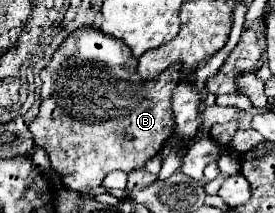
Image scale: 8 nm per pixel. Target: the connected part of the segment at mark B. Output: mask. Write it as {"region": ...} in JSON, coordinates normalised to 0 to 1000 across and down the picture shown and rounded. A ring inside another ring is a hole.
{"region":[[[295,122],[280,131],[273,150],[258,150],[229,197],[222,216],[193,244],[185,282],[171,291],[171,310],[149,329],[149,507],[142,507],[142,535],[135,554],[105,582],[105,610],[120,629],[120,657],[135,685],[164,695],[164,714],[178,723],[178,751],[185,751],[185,779],[200,808],[215,808],[229,826],[229,864],[258,892],[280,892],[295,911],[316,920],[316,883],[345,883],[345,873],[367,873],[375,836],[411,808],[411,798],[447,798],[447,808],[476,808],[476,798],[498,798],[513,789],[542,742],[556,742],[564,723],[578,723],[578,704],[593,695],[600,657],[629,629],[636,610],[636,554],[629,554],[629,526],[622,526],[622,441],[629,441],[629,413],[644,404],[651,366],[658,366],[658,291],[636,291],[629,310],[615,310],[607,329],[593,329],[578,347],[578,366],[556,366],[556,376],[520,376],[505,366],[498,347],[498,272],[484,272],[476,254],[476,225],[455,216],[440,188],[425,178],[396,178],[389,160],[375,160],[360,131],[338,131],[338,122]]]}

